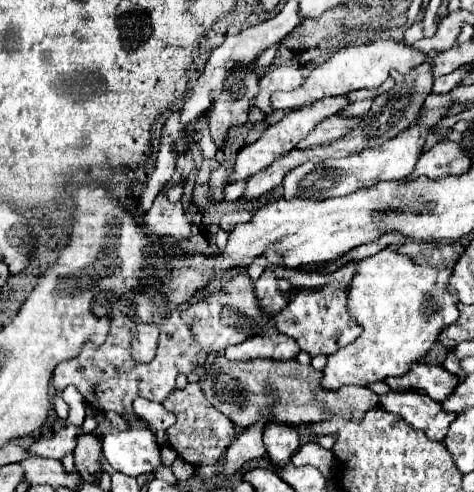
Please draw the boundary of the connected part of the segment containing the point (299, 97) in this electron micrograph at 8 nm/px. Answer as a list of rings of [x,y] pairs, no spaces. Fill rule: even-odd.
[[[377,40],[371,44],[363,44],[363,46],[351,46],[351,48],[337,52],[333,58],[329,58],[321,66],[317,66],[307,76],[303,86],[295,88],[291,92],[275,92],[271,96],[271,106],[285,110],[285,108],[297,108],[303,104],[313,104],[315,100],[321,100],[325,96],[341,96],[341,94],[361,90],[361,88],[379,88],[387,80],[391,70],[399,70],[401,74],[405,74],[411,68],[415,68],[417,64],[421,64],[423,60],[427,60],[425,54],[409,48],[403,42]]]

